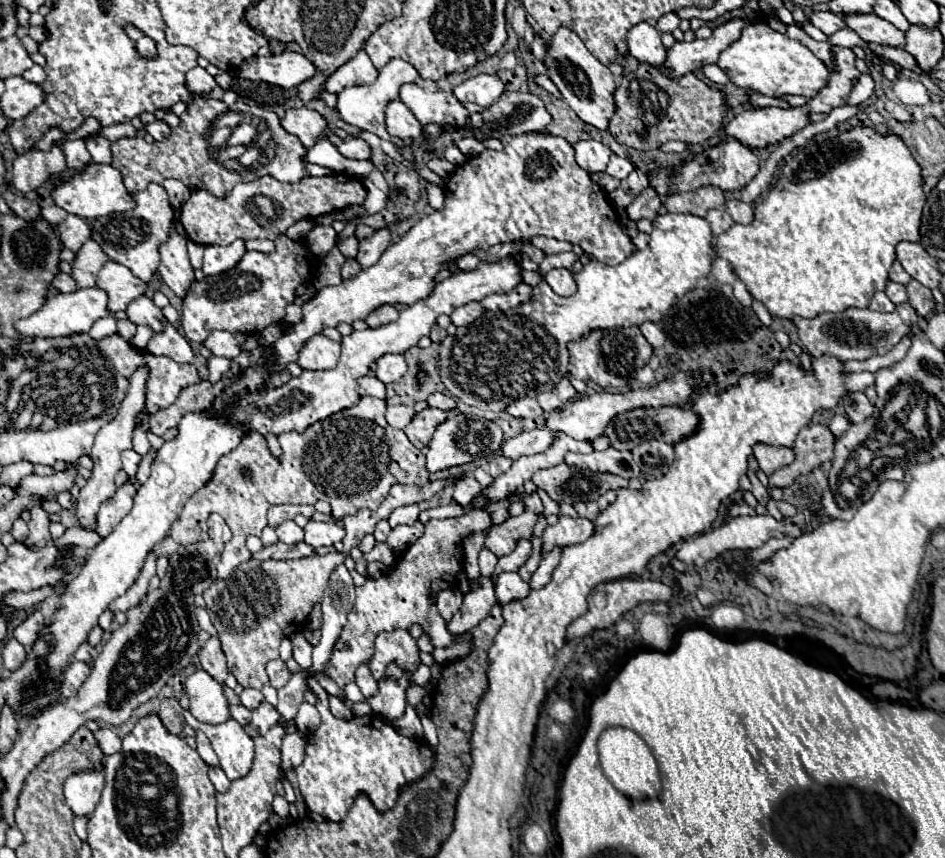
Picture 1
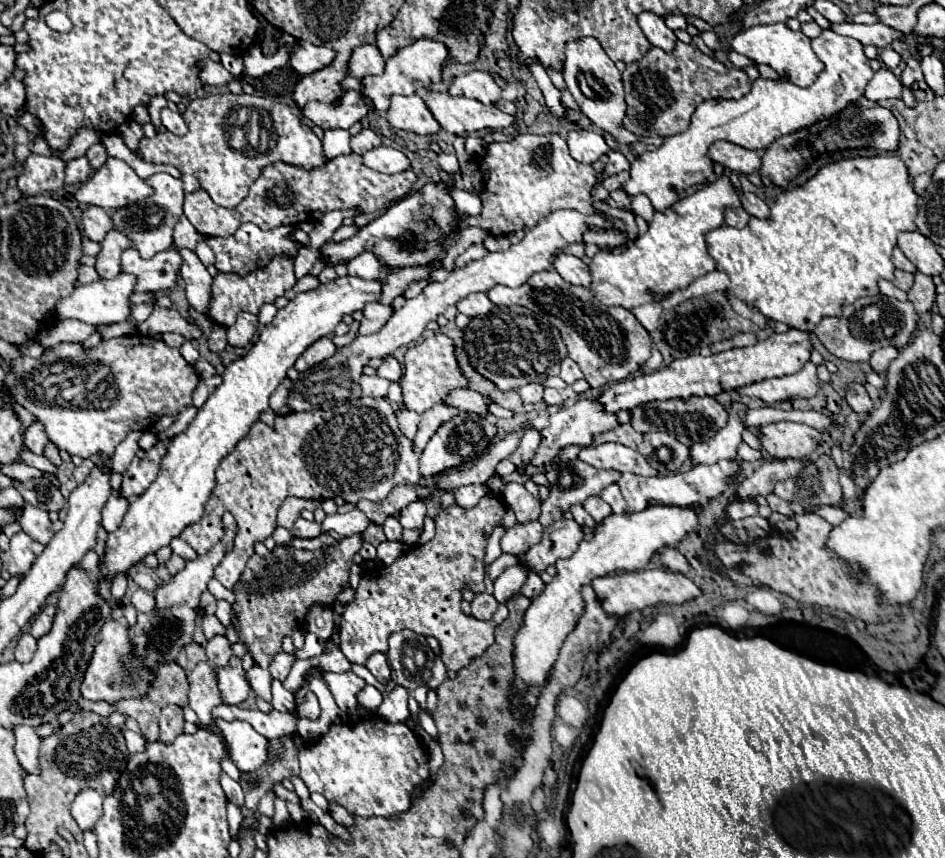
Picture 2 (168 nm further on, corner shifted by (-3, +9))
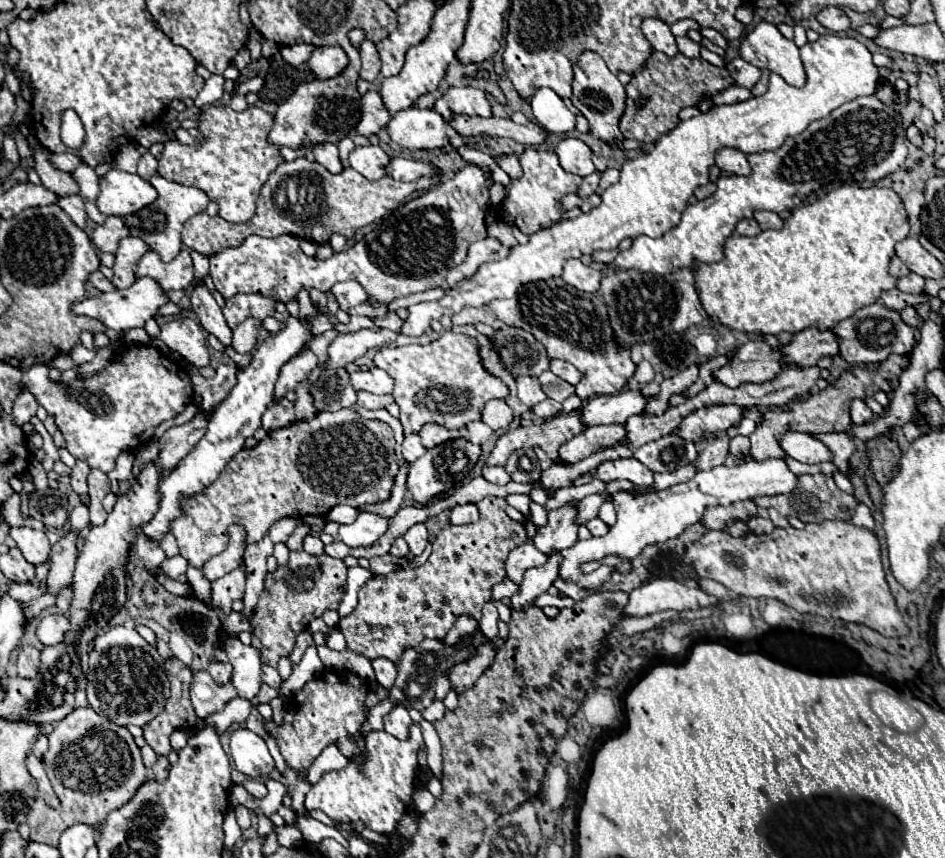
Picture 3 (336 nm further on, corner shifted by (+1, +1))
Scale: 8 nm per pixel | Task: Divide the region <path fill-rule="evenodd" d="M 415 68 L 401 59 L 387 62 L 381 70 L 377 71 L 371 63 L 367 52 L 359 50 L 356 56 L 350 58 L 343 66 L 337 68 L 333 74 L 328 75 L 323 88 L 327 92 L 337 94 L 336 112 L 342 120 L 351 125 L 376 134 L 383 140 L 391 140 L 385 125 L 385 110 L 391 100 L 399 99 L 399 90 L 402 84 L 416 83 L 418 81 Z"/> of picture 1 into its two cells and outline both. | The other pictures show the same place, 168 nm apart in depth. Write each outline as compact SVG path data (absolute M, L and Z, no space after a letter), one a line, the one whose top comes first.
M359 50L356 56L350 58L343 66L337 68L333 74L328 75L323 88L327 92L339 94L344 88L373 83L378 71L371 63L367 52Z
M394 59L387 62L381 70L378 71L376 80L371 84L350 86L344 88L337 94L336 112L342 120L351 125L360 128L362 131L367 130L376 134L383 140L391 140L385 125L385 110L391 100L399 99L399 90L402 84L416 83L418 81L417 71L415 68L401 59Z

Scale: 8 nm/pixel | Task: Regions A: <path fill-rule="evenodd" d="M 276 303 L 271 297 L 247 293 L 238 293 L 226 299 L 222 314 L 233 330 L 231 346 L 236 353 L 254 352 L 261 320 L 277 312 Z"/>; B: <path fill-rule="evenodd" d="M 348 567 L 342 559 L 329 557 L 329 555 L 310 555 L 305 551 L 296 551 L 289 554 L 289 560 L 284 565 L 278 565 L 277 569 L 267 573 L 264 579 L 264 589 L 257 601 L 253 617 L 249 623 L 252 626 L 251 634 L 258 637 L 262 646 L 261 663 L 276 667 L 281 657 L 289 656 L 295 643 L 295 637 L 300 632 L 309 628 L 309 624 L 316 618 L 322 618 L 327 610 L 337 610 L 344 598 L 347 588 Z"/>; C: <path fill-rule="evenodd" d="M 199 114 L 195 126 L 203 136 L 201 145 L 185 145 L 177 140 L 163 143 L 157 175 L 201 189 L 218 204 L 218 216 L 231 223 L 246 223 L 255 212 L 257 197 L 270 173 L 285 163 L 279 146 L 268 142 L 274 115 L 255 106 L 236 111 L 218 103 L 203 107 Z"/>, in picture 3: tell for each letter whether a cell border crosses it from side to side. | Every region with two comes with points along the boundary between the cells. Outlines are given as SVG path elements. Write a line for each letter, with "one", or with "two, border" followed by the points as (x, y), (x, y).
A: two, border (261, 319), (250, 316), (232, 329)
B: one
C: one

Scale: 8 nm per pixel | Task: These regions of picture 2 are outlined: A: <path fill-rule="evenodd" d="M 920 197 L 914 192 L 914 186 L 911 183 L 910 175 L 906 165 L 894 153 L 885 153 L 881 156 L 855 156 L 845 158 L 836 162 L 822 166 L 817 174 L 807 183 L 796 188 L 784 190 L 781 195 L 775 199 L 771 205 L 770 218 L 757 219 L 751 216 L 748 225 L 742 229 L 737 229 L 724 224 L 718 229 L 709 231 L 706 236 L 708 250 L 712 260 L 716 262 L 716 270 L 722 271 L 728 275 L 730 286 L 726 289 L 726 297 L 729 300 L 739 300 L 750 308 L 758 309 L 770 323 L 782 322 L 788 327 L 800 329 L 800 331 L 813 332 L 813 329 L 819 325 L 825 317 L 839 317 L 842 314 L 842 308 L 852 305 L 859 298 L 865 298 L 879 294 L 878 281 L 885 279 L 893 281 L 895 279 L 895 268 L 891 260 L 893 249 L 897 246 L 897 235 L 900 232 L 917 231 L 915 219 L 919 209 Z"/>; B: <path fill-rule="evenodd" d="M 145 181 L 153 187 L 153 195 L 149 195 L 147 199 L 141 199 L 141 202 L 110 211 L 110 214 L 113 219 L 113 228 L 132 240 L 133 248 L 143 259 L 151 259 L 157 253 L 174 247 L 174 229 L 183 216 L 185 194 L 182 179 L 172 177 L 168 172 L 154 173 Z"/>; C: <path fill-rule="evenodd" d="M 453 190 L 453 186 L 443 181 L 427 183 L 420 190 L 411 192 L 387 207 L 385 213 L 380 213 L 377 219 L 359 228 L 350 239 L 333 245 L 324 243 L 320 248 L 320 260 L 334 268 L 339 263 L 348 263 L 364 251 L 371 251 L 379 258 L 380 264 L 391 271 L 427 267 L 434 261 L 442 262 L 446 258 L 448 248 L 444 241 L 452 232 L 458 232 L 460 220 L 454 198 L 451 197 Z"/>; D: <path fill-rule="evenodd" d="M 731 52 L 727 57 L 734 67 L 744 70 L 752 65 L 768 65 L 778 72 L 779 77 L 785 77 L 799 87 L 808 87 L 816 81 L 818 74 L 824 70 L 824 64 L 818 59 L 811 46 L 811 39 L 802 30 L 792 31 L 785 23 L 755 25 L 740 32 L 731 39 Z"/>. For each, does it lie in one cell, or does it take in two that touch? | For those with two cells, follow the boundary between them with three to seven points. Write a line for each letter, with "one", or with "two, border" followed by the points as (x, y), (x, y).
A: one
B: one
C: one
D: two, border (732, 50), (743, 53), (755, 64)

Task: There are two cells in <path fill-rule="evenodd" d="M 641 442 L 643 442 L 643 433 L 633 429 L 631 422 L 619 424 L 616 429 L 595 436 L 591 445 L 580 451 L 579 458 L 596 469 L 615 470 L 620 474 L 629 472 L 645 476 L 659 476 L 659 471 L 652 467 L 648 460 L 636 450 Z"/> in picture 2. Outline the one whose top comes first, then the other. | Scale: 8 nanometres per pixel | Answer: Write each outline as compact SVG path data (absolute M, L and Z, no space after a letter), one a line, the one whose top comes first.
M631 422L619 424L616 429L595 436L591 445L588 447L593 448L609 442L626 445L626 447L636 450L641 442L643 442L643 433L637 432L636 429L633 429Z
M603 443L593 448L586 447L579 453L584 463L596 469L615 470L621 473L637 473L645 476L659 476L659 471L637 450L618 443Z

